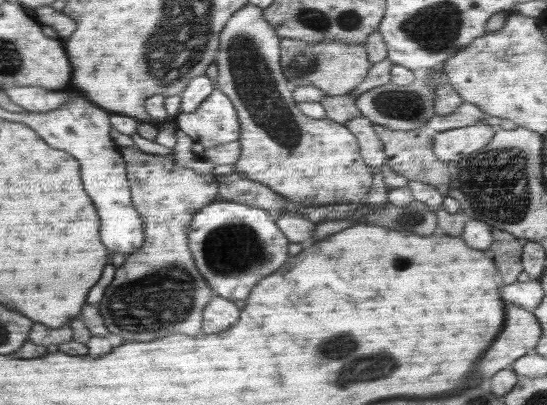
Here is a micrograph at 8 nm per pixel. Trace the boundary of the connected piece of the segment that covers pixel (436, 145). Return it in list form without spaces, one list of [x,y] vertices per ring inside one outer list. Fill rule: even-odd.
[[[487,119],[467,127],[458,127],[432,134],[433,153],[437,159],[456,164],[470,153],[485,147],[498,127],[487,123]]]

